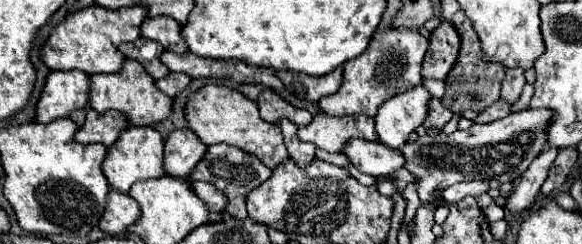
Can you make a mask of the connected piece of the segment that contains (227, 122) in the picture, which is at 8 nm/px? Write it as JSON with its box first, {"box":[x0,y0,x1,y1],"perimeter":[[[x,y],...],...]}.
{"box":[185,85,289,169],"perimeter":[[[205,85],[201,87],[195,95],[189,97],[185,105],[189,129],[201,137],[205,145],[215,145],[215,143],[227,143],[233,147],[239,147],[255,157],[259,157],[269,169],[275,169],[283,161],[289,159],[281,129],[277,125],[265,123],[259,117],[259,107],[255,101],[247,99],[239,91],[233,91],[225,85]]]}

